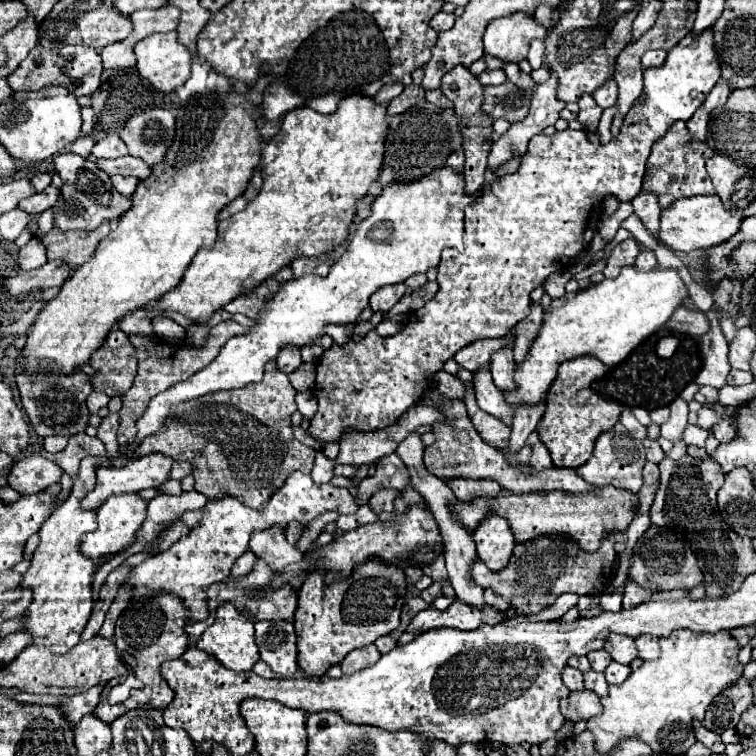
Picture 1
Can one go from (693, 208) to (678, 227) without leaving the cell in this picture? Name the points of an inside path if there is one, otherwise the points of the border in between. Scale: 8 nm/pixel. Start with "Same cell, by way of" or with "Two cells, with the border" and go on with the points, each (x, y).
Same cell, by way of (674, 217)

